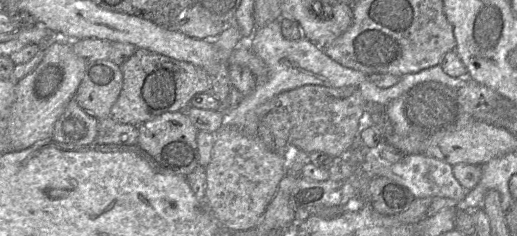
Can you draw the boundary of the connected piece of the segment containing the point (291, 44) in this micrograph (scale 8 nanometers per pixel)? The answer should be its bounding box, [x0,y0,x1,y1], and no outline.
[225,21,471,136]

